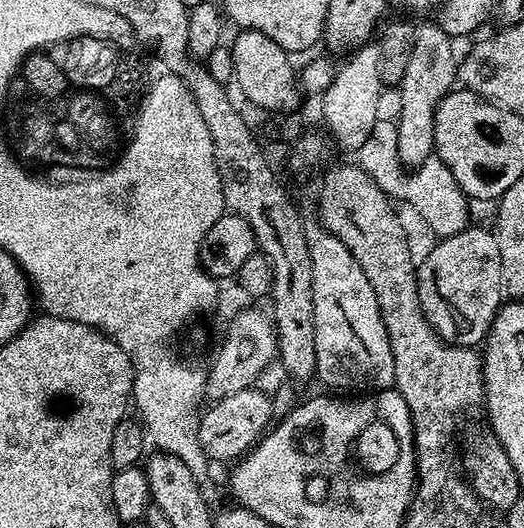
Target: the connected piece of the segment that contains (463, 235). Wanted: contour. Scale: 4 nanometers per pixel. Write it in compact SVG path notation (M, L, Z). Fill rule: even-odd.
M470 225L465 230L455 233L454 235L444 236L437 244L430 249L425 255L425 260L420 260L417 267L417 292L419 293L419 305L423 309L423 313L427 317L429 324L433 326L433 331L442 341L452 343L454 347L472 347L476 348L478 345L484 344L485 336L489 334L491 325L497 316L497 310L503 306L503 280L501 278L501 262L499 261L499 241L496 234L492 230L489 231L485 227L476 227Z

